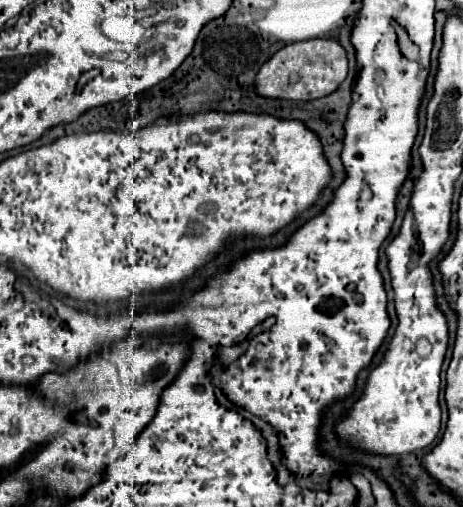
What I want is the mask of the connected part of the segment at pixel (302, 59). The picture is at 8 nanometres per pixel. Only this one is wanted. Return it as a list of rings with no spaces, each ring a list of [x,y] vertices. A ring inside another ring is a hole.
[[[335,39],[297,41],[279,49],[257,73],[257,93],[273,99],[297,99],[309,101],[333,93],[347,77],[347,51]]]

